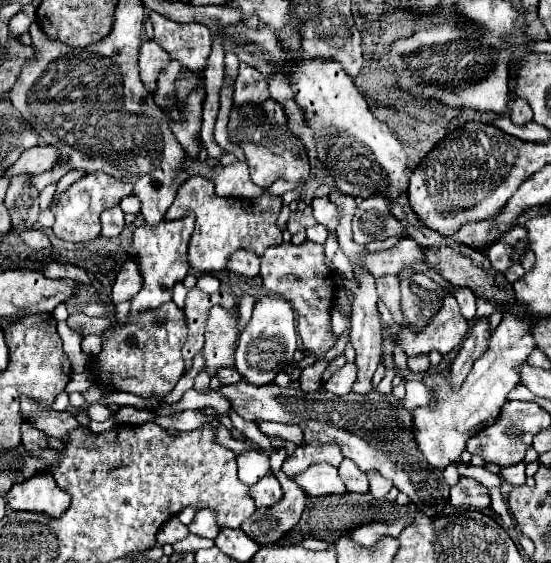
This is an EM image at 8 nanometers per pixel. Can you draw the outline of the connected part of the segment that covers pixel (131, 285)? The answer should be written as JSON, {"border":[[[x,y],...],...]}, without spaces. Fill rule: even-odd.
{"border":[[[129,259],[123,263],[119,275],[117,275],[117,281],[113,285],[113,291],[111,291],[111,299],[113,303],[121,303],[121,301],[127,301],[131,299],[139,287],[143,285],[143,277],[139,273],[139,265],[135,259]]]}

